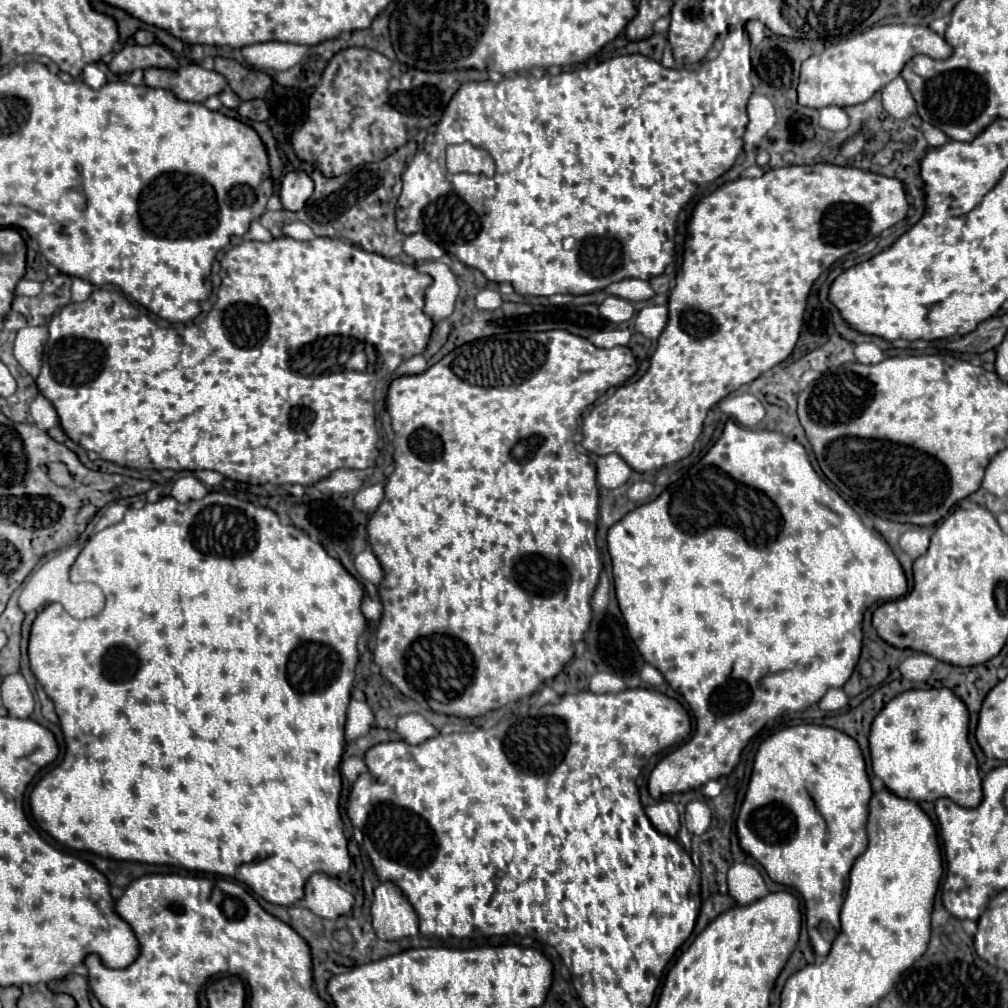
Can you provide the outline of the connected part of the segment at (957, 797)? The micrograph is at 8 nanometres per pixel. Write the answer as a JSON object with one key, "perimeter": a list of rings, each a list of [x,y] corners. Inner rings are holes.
{"perimeter":[[[951,689],[905,691],[893,697],[871,725],[869,749],[873,771],[897,797],[911,801],[949,797],[961,807],[977,807],[983,789],[967,733],[969,711]]]}

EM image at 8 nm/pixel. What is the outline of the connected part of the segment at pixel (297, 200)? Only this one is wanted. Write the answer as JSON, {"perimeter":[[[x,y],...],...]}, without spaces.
{"perimeter":[[[291,171],[281,181],[281,203],[287,211],[299,211],[313,193],[313,179],[305,171]]]}

